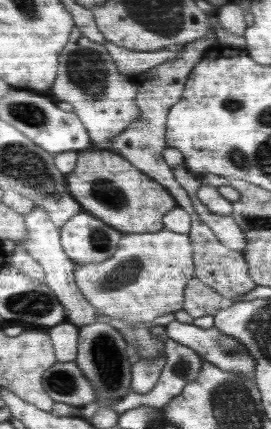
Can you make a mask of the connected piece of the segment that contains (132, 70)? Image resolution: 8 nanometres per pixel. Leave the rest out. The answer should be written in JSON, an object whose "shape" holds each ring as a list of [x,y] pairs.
{"shape":[[[108,41],[102,44],[107,47],[106,51],[112,57],[117,70],[127,76],[141,75],[165,62],[174,62],[179,55],[179,49],[174,47],[160,51],[132,51]]]}

